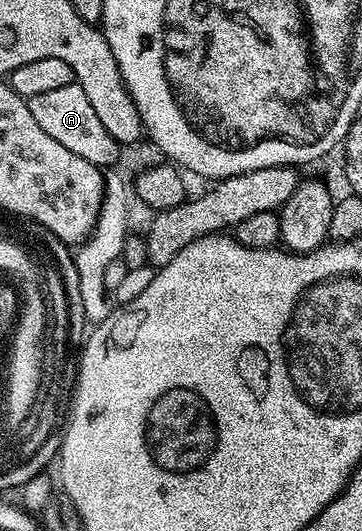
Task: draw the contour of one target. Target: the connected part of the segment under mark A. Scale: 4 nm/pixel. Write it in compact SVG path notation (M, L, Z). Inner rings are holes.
M77 83L68 87L55 87L44 95L29 98L29 102L36 123L40 123L40 127L44 127L44 131L48 131L56 143L61 143L63 147L68 147L68 151L80 155L80 159L88 159L88 163L99 167L117 163L120 152L118 141L108 135L104 123L100 123L100 118L96 116L92 103L88 103L88 95L84 95Z

